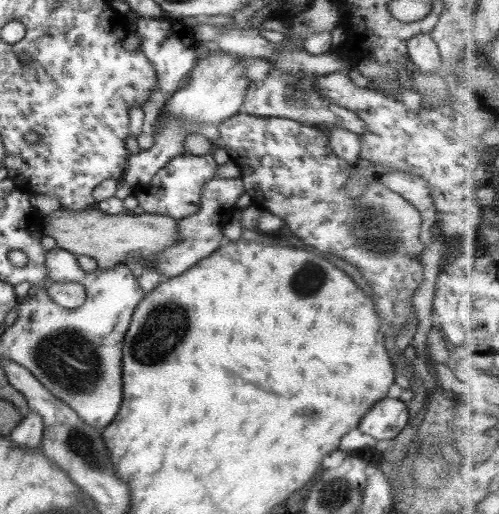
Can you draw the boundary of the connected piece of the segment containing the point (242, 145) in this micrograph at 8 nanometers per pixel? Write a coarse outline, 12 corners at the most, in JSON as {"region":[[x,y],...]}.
{"region":[[238,112],[214,148],[298,242],[354,266],[417,319],[421,217],[316,127]]}

